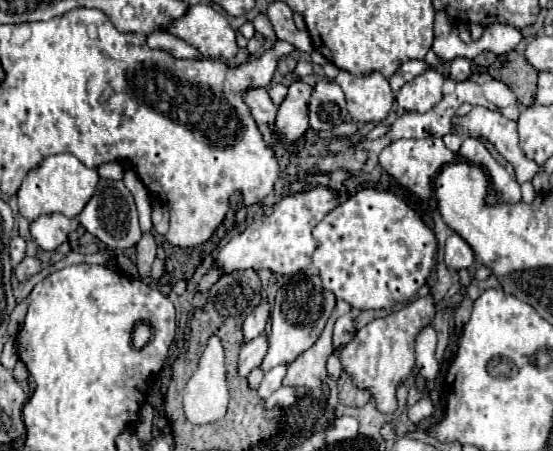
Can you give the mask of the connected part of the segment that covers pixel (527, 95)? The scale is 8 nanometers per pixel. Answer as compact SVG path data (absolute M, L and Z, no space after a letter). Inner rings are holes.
M515 50L497 56L497 60L487 68L491 78L505 82L517 96L521 106L531 106L535 102L537 90L537 70L525 60L523 54Z

